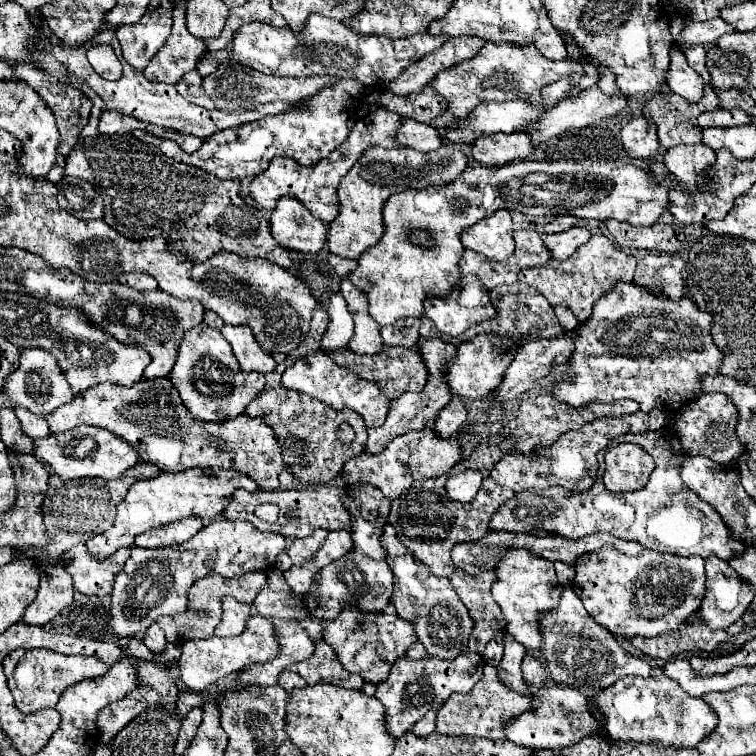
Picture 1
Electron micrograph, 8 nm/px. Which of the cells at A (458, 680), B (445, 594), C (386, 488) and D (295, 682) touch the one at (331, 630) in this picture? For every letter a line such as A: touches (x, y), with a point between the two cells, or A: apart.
A: touches (391, 669)
B: touches (406, 620)
C: apart
D: apart

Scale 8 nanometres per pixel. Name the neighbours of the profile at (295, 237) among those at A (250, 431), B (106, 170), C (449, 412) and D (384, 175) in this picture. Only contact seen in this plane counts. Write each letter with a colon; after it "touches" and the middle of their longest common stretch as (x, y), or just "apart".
A: apart
B: touches (276, 239)
C: apart
D: touches (327, 234)

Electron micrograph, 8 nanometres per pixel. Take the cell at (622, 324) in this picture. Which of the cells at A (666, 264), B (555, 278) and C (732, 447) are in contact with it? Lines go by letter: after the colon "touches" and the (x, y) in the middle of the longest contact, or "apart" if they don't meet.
A: touches (658, 291)
B: touches (602, 296)
C: touches (686, 403)

